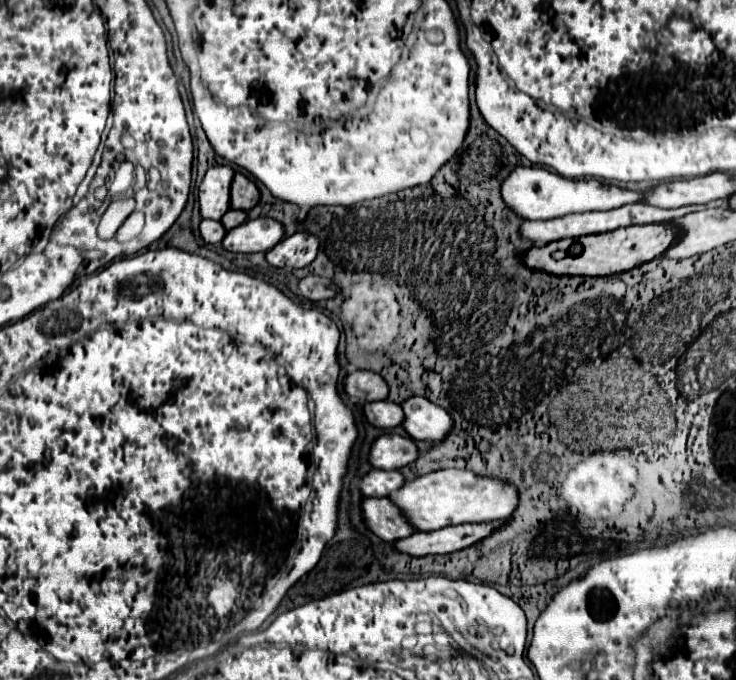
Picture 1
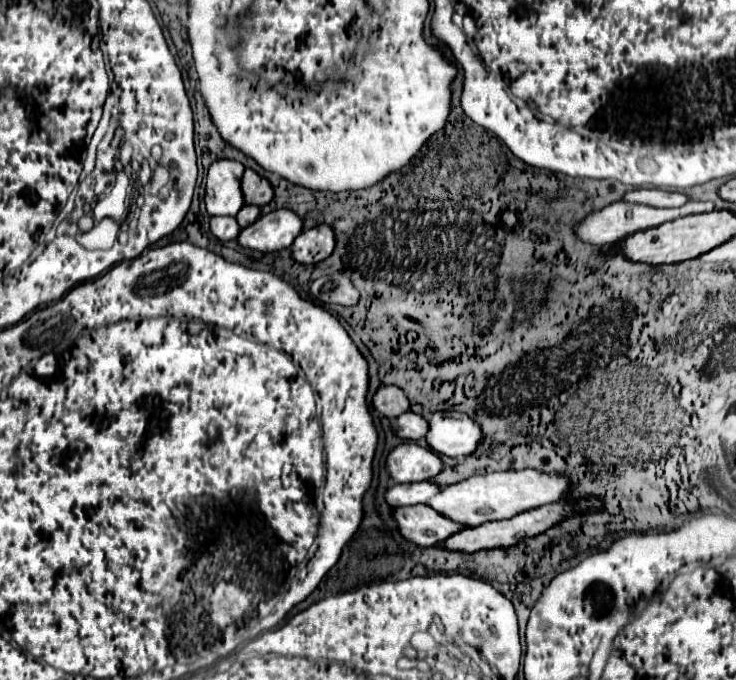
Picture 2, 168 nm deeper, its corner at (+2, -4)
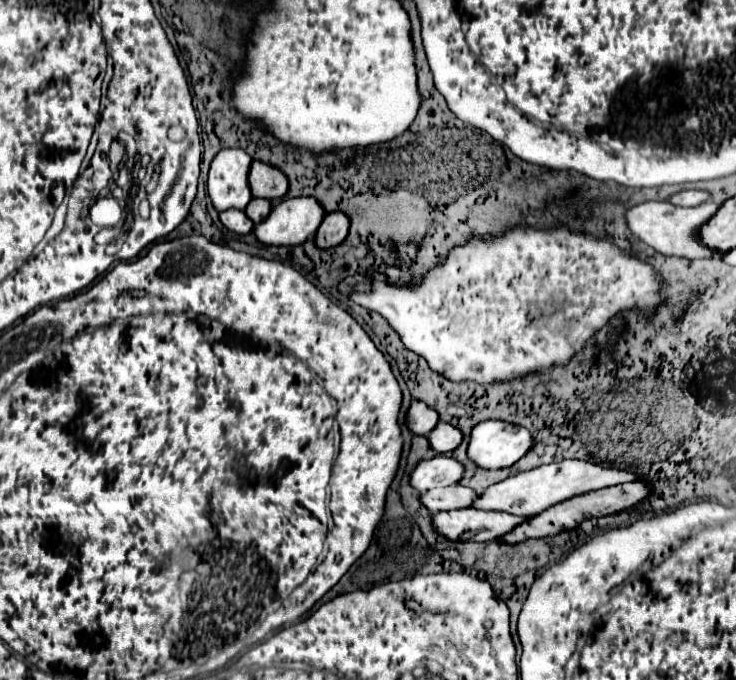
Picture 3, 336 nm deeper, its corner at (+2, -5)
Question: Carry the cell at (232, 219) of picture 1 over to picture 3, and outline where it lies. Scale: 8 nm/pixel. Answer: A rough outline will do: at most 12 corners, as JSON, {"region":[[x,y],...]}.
{"region":[[253,198],[247,216],[259,224],[271,212],[271,202]]}

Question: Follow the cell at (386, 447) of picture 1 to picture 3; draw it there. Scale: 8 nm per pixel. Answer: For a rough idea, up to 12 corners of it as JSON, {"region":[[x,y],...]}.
{"region":[[435,456],[415,466],[411,486],[419,492],[457,486],[463,464]]}

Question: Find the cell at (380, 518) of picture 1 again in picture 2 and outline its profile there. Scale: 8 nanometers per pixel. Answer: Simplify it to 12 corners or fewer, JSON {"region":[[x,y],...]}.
{"region":[[427,505],[393,509],[401,537],[433,547],[463,525]]}

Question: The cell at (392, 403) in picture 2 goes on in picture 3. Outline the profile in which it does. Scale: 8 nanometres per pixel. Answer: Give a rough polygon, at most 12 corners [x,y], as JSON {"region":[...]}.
{"region":[[413,402],[407,424],[427,436],[439,424],[439,414],[423,402]]}

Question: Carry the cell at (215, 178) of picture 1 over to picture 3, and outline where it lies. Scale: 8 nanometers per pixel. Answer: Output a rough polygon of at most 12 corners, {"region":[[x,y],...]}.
{"region":[[239,148],[213,158],[207,186],[219,212],[245,210],[253,158]]}

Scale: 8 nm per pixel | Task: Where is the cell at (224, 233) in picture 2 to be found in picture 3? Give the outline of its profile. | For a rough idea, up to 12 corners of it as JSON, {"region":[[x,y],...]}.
{"region":[[231,208],[219,218],[229,230],[249,234],[255,224],[243,210]]}

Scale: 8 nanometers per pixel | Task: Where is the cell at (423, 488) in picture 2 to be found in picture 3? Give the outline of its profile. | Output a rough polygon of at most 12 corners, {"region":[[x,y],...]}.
{"region":[[465,486],[421,494],[431,512],[471,508],[479,492]]}

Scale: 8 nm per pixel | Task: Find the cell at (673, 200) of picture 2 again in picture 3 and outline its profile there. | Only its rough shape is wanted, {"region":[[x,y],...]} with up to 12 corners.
{"region":[[685,190],[671,198],[677,206],[699,206],[711,198],[707,190]]}

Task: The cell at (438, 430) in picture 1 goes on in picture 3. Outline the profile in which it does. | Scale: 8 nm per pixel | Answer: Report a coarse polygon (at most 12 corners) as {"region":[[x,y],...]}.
{"region":[[487,420],[469,436],[469,458],[499,470],[535,446],[523,426]]}

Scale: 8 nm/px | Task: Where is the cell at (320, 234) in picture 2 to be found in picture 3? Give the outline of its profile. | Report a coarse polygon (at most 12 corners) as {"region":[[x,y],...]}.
{"region":[[343,212],[325,216],[315,234],[319,248],[341,244],[349,232]]}

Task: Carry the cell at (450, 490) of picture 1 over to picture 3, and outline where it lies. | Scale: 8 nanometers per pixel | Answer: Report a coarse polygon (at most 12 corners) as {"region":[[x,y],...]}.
{"region":[[585,460],[519,472],[473,508],[539,514],[573,496],[641,478]]}

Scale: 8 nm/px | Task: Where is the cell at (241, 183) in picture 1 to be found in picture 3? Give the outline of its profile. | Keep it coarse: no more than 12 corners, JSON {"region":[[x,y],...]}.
{"region":[[253,162],[249,184],[253,196],[281,198],[287,176],[275,166]]}

